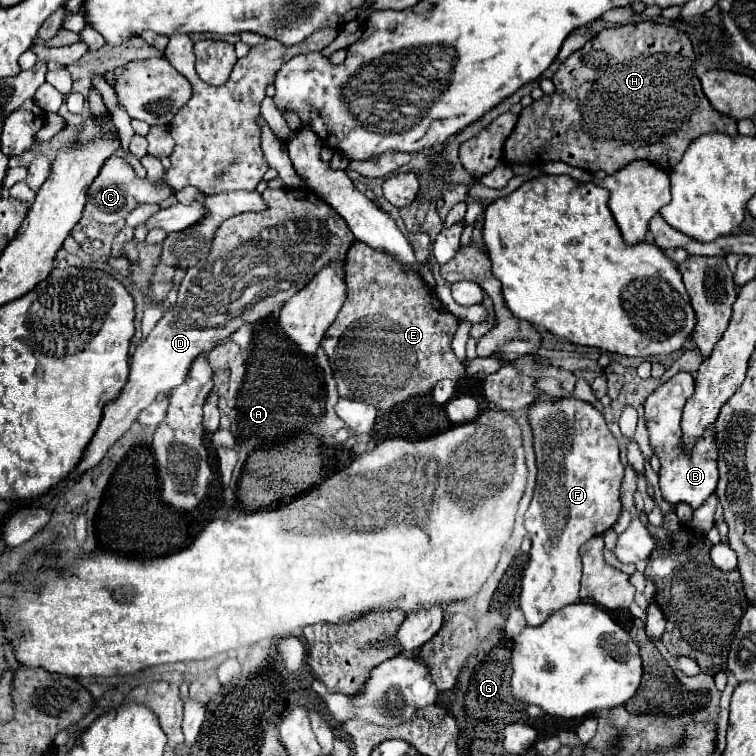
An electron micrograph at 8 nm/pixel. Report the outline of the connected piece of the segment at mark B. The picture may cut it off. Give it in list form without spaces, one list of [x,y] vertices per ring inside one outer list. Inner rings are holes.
[[[678,372],[672,376],[668,382],[658,386],[654,390],[646,404],[644,404],[644,416],[648,422],[650,430],[650,444],[654,448],[654,454],[658,454],[662,468],[660,468],[660,490],[664,500],[676,508],[680,502],[690,504],[692,508],[698,508],[706,502],[706,498],[716,490],[719,474],[716,470],[716,442],[714,429],[708,429],[702,435],[705,442],[697,442],[697,453],[686,454],[680,444],[680,418],[682,418],[682,408],[686,400],[694,392],[694,378],[688,372]]]

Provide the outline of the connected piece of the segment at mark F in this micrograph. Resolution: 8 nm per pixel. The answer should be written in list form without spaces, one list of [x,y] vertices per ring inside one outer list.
[[[540,398],[528,406],[528,422],[534,434],[534,452],[536,452],[536,466],[538,478],[534,488],[534,498],[526,510],[526,530],[532,540],[530,562],[524,572],[522,594],[520,594],[520,608],[530,626],[542,624],[550,612],[578,602],[580,590],[580,576],[582,576],[582,562],[578,548],[596,534],[606,532],[614,526],[620,516],[622,502],[620,502],[620,484],[624,478],[624,464],[620,462],[618,442],[610,432],[602,412],[598,412],[590,402],[578,398],[560,398],[548,400]]]

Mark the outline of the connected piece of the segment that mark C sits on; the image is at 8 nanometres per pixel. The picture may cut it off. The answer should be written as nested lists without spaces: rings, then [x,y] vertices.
[[[110,156],[100,174],[96,176],[94,184],[88,188],[88,200],[84,206],[84,216],[100,222],[100,224],[114,224],[122,218],[126,218],[130,214],[130,210],[134,210],[138,204],[160,204],[162,200],[166,200],[172,194],[172,190],[168,186],[152,186],[148,178],[138,178],[136,172],[132,170],[132,166],[124,164],[124,160],[120,156]]]

